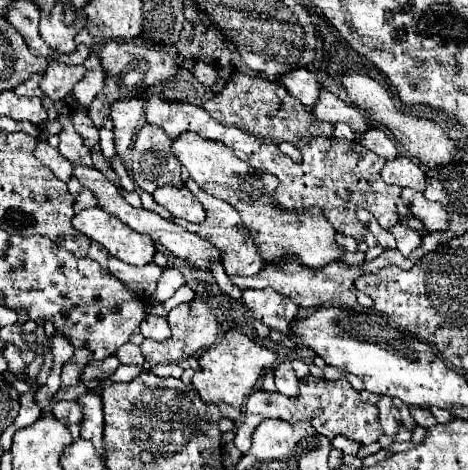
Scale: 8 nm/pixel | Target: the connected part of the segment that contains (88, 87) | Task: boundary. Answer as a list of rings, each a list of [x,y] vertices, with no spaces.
[[[89,57],[85,63],[87,73],[85,77],[73,87],[73,95],[77,99],[77,103],[89,107],[91,101],[97,97],[97,93],[103,89],[105,85],[105,73],[103,73],[103,65],[99,61],[99,57]]]

